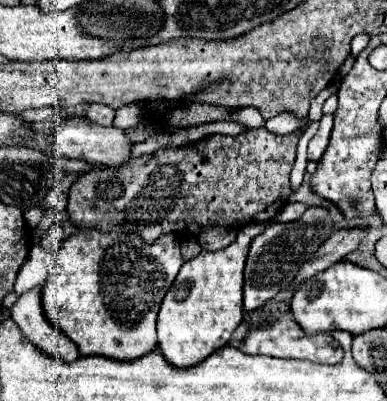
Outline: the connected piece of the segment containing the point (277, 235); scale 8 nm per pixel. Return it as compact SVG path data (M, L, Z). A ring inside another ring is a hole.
M310 207L300 219L290 223L268 223L264 233L254 237L246 269L244 269L244 309L254 311L262 307L266 301L274 299L282 289L290 287L300 265L316 253L316 249L334 233L332 213L326 207Z

